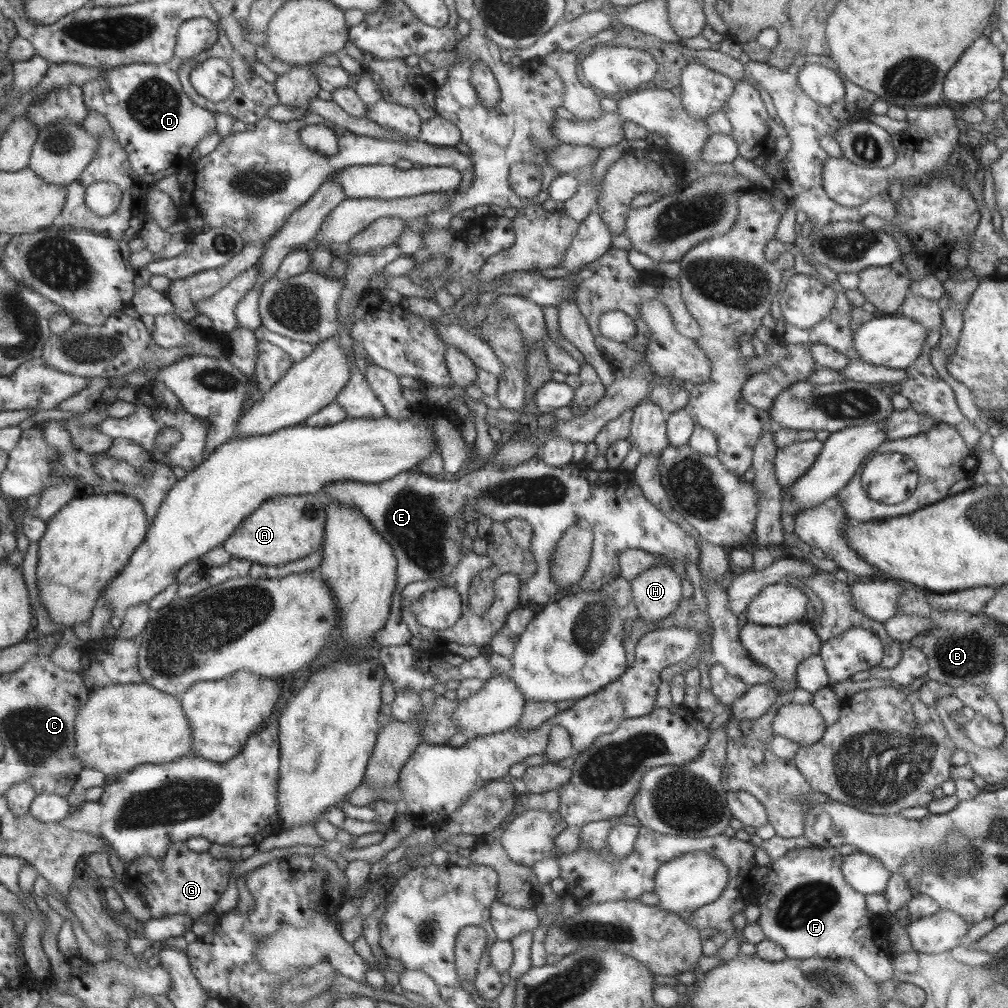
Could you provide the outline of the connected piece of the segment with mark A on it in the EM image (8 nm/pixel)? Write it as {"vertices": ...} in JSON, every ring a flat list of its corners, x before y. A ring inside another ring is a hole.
{"vertices":[[320,491,267,498,236,527,223,547,232,557,268,566,283,565,304,558,323,547,326,521,324,506,326,503]]}

